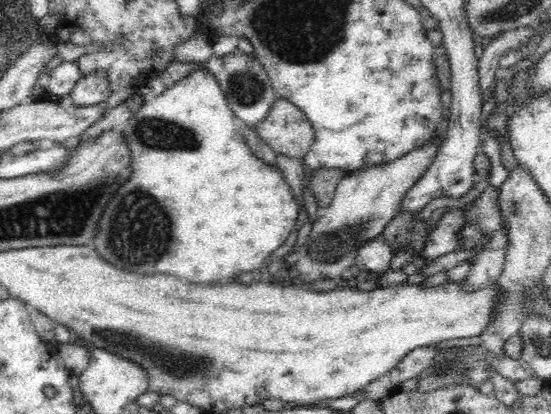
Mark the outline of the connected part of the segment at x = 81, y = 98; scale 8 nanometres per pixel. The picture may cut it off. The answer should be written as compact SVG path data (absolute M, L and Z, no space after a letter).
M105 69L88 73L75 83L71 91L73 105L98 105L107 101L110 93L109 81Z

